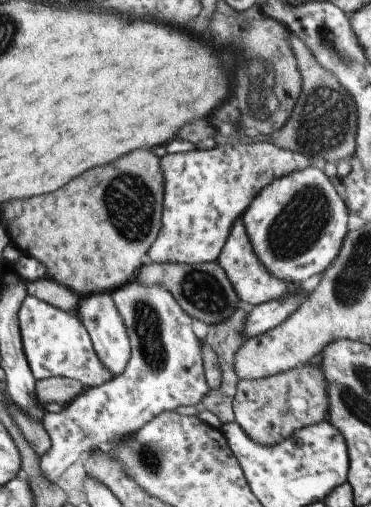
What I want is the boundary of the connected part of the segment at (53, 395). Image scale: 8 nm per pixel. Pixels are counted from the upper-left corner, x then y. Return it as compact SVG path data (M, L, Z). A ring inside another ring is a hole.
M65 376L36 380L34 385L36 386L34 390L36 399L41 404L56 402L63 407L89 388L85 380Z

